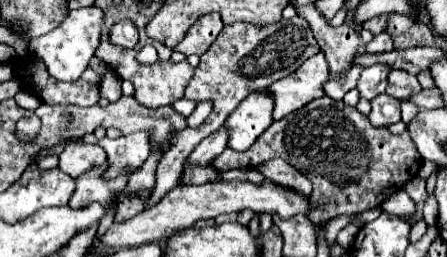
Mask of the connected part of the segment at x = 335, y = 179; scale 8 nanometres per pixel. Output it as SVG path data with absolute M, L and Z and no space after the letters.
M328 96L312 100L304 108L284 116L280 122L272 122L248 150L236 152L226 148L220 156L216 156L214 168L250 168L272 158L286 160L314 184L308 216L314 224L380 206L418 174L422 162L408 132L394 136L388 128L374 130L368 116L360 114L352 106L346 106L342 100L332 100Z

